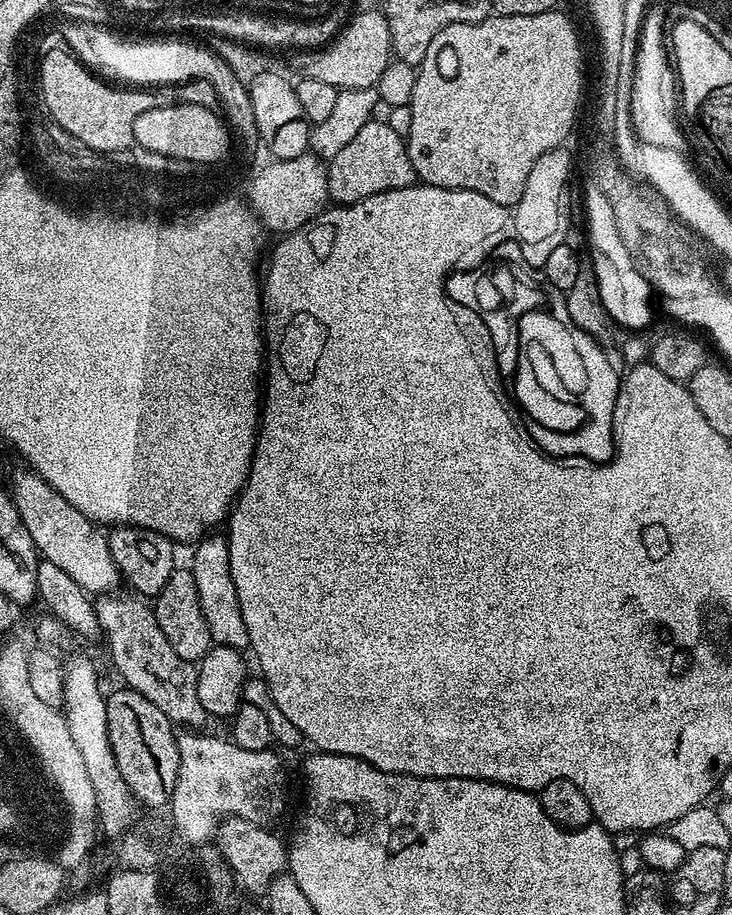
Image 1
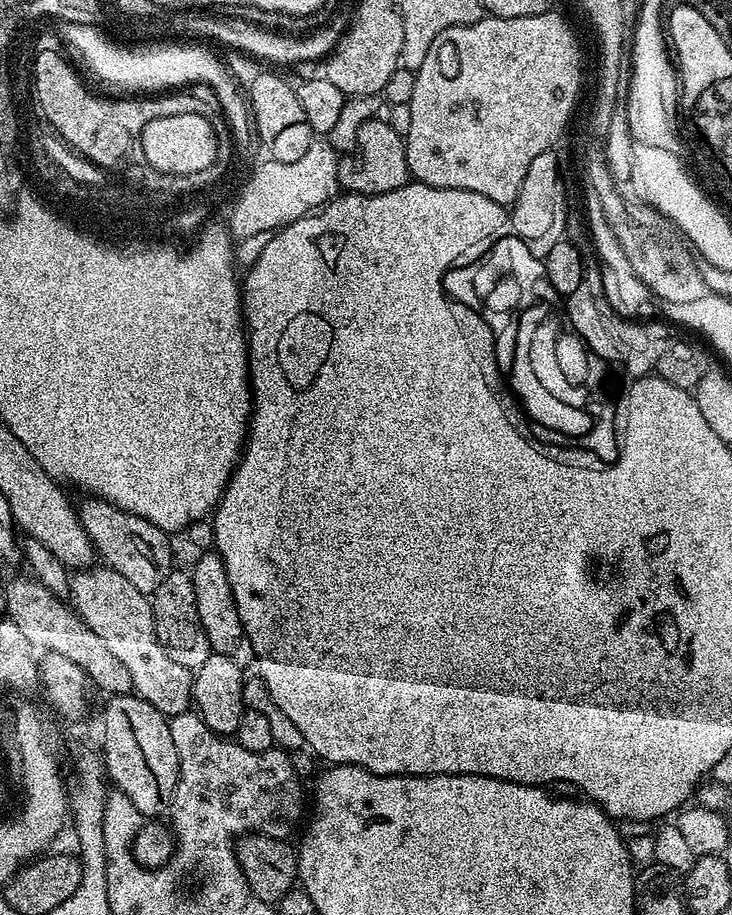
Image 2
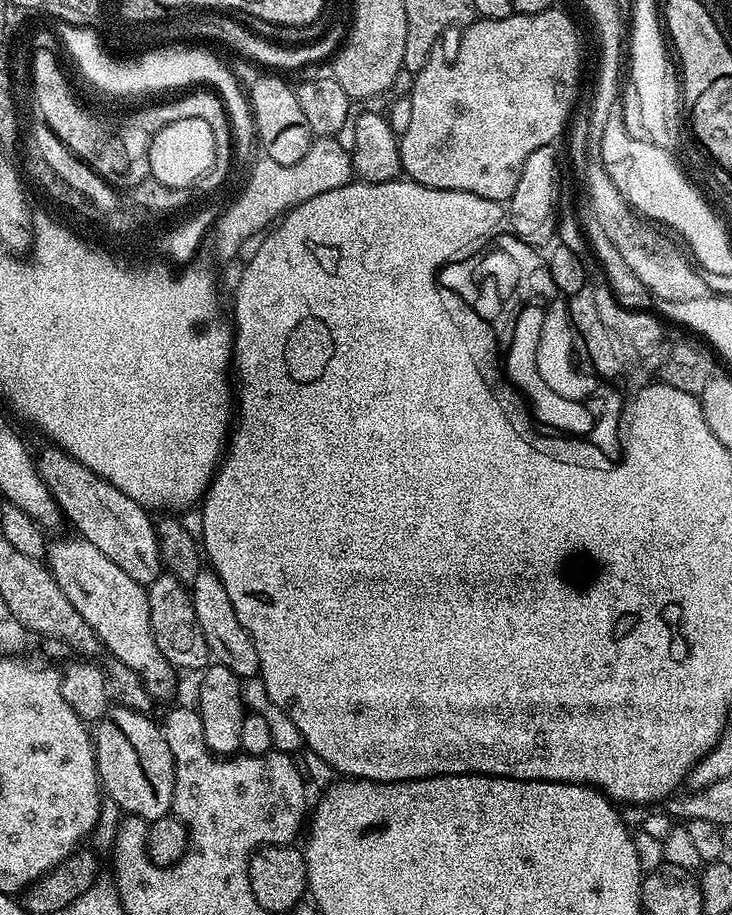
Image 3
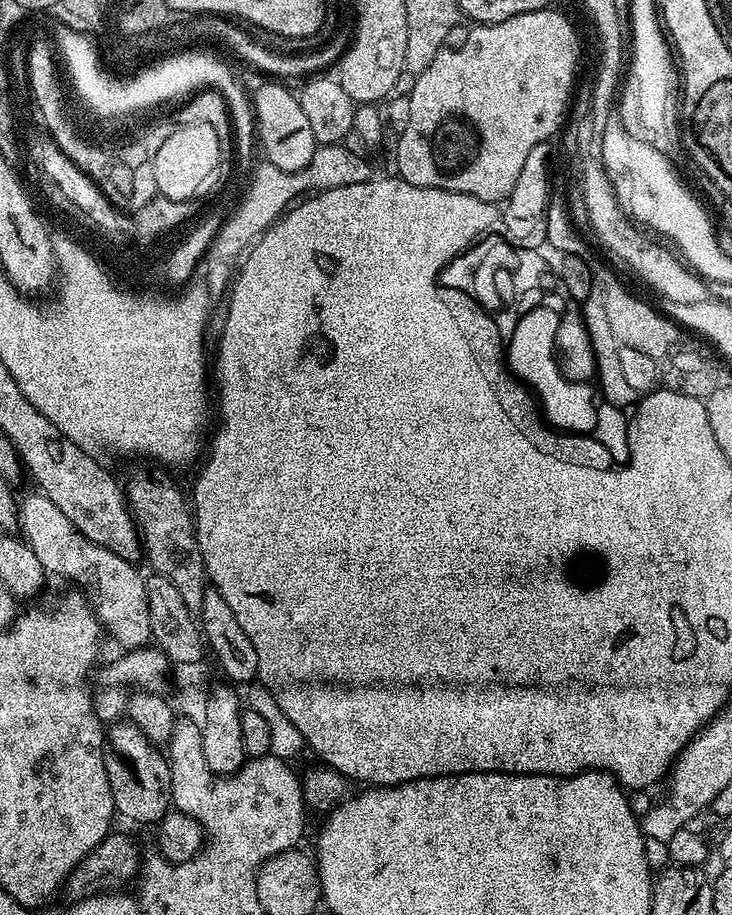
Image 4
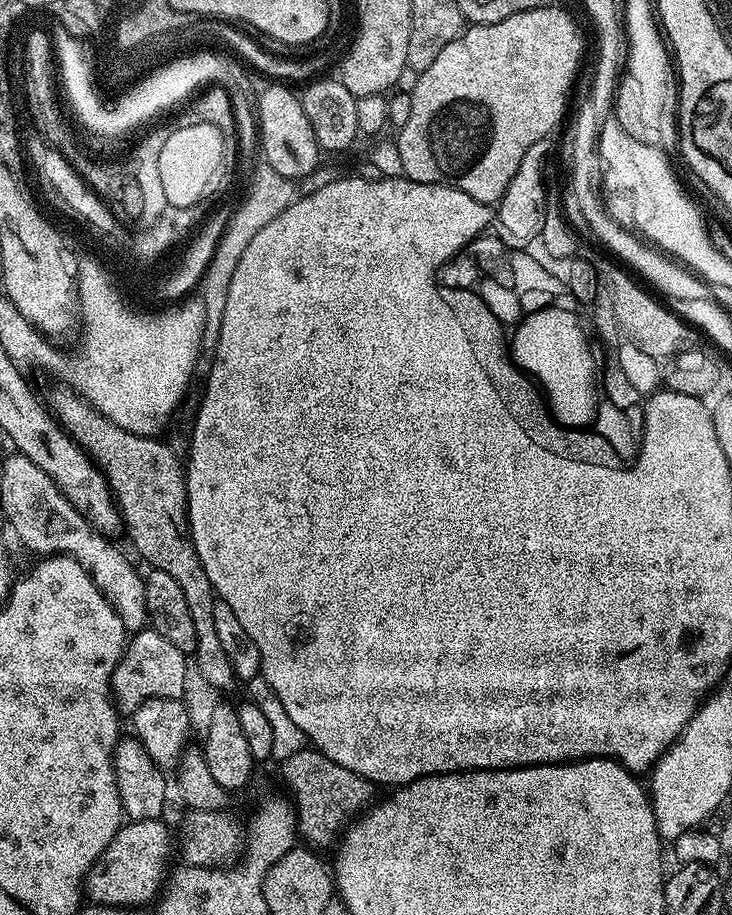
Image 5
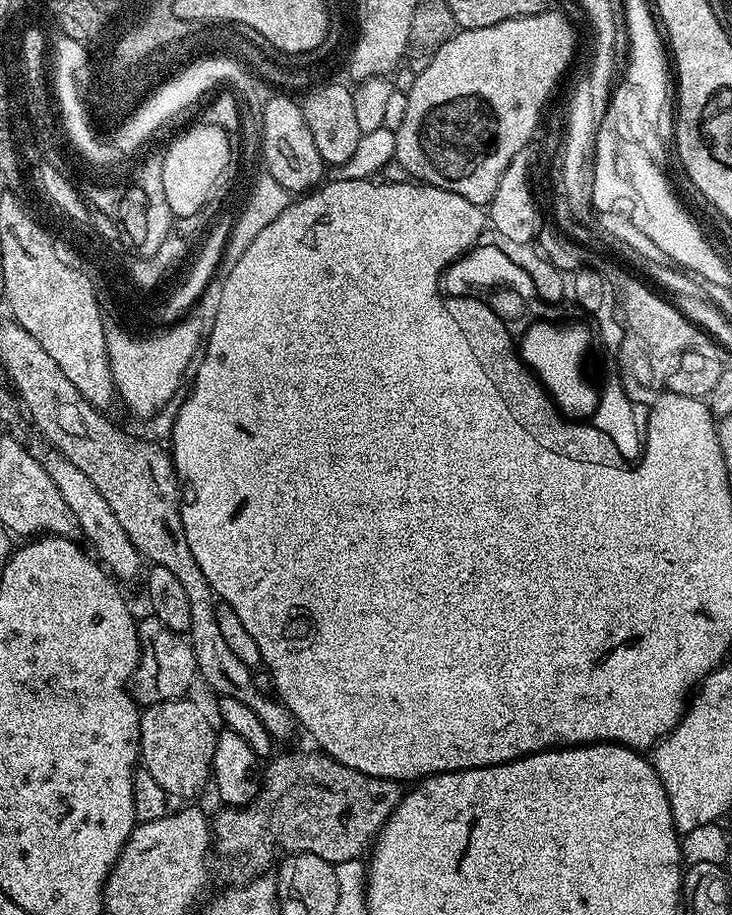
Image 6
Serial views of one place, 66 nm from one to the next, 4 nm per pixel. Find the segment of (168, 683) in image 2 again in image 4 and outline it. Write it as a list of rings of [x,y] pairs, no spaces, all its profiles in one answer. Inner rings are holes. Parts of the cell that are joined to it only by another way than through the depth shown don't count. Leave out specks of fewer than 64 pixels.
[[[42,494],[28,496],[19,501],[20,505],[20,526],[19,531],[22,538],[34,550],[38,562],[42,562],[45,573],[61,576],[69,580],[69,585],[75,586],[88,598],[92,611],[96,613],[103,631],[108,632],[121,644],[121,649],[131,650],[133,648],[149,647],[152,640],[150,630],[150,606],[146,606],[145,577],[140,576],[136,569],[137,565],[126,558],[118,558],[110,550],[90,542],[86,534],[82,534]]]

